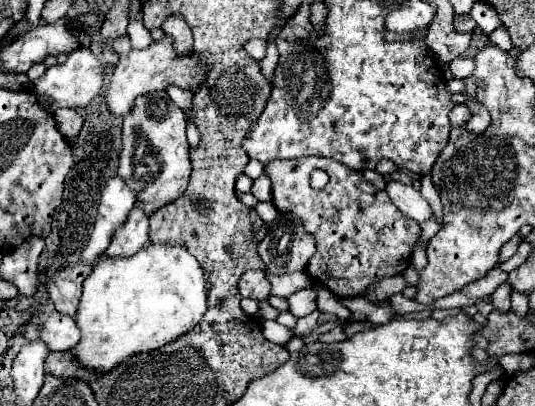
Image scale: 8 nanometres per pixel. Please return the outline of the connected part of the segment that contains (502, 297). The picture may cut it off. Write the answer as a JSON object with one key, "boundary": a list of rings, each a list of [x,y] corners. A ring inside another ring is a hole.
{"boundary":[[[505,282],[501,288],[497,288],[497,292],[493,292],[493,296],[491,296],[491,304],[493,304],[493,308],[497,308],[499,312],[503,310],[509,310],[509,294],[511,294],[511,288],[509,288],[509,284]]]}

